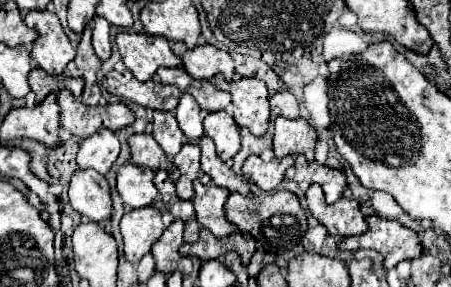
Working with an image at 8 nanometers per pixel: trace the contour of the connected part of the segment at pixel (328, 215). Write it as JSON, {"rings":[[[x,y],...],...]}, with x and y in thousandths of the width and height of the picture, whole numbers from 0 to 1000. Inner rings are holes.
{"rings":[[[690,645],[676,686],[685,707],[685,735],[712,784],[721,784],[734,826],[778,826],[805,819],[814,805],[809,749],[800,742],[796,707],[787,693],[756,686],[738,714],[725,714],[716,659],[707,645]]]}

